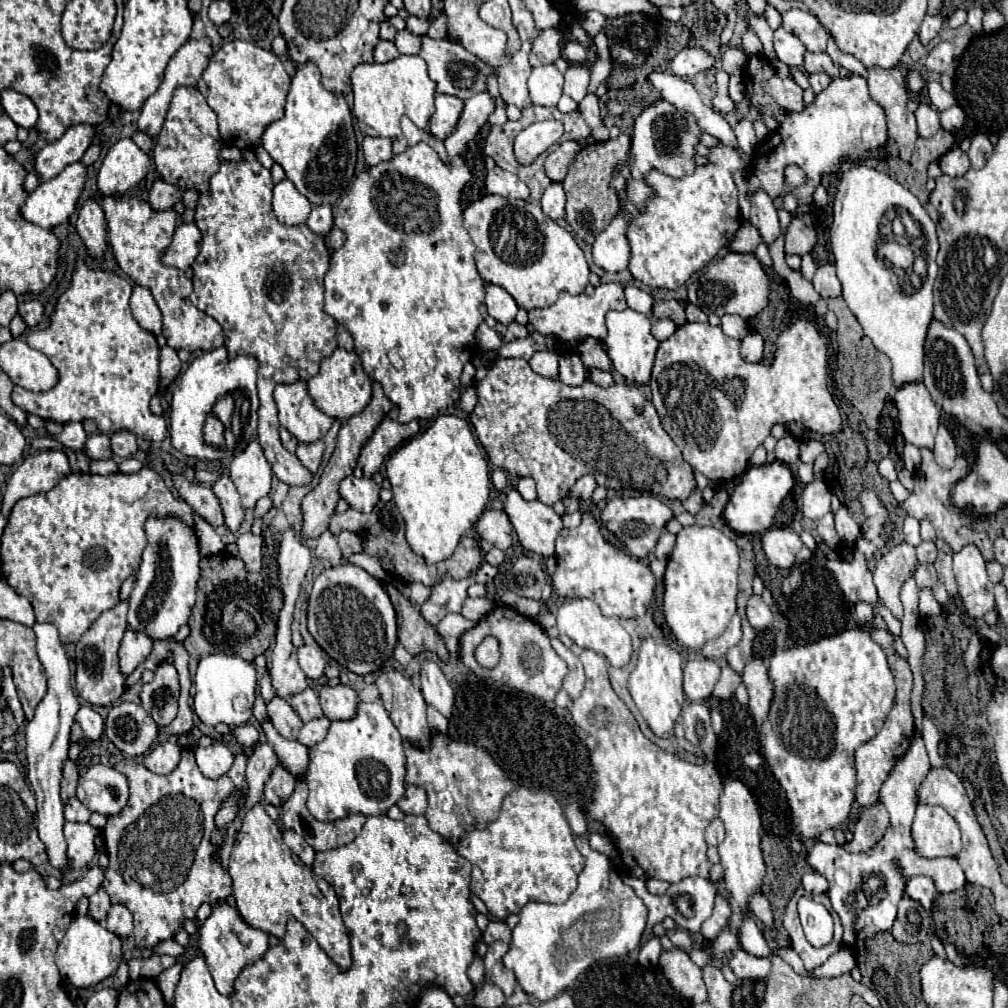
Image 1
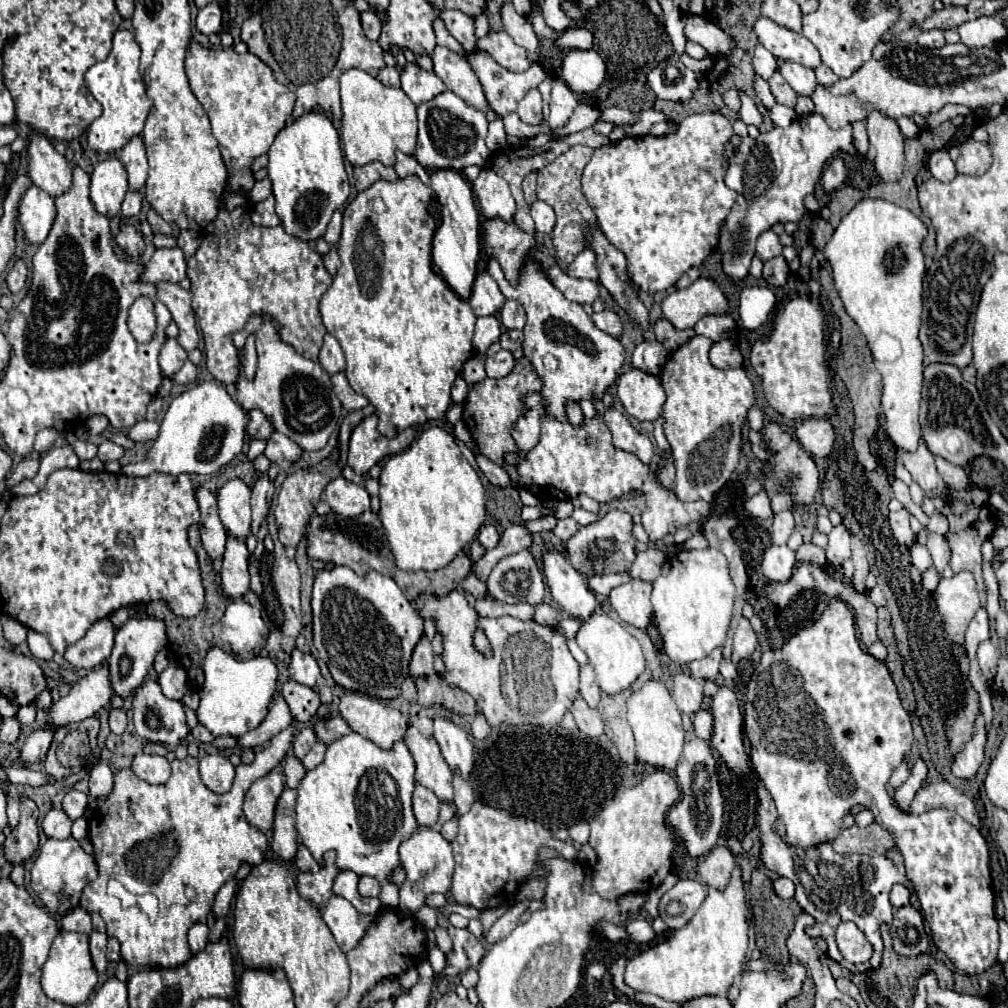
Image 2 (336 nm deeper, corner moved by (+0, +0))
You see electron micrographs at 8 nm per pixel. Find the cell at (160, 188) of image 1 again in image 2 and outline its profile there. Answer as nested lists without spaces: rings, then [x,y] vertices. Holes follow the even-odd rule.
[[[154,209],[148,211],[148,223],[152,225],[154,233],[164,233],[164,235],[172,235],[172,225],[166,223]]]

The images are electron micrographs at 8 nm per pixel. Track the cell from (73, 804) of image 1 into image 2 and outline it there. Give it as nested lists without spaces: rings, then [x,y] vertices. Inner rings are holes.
[[[50,809],[42,821],[42,829],[46,837],[54,839],[68,839],[72,829],[72,819],[62,809]]]

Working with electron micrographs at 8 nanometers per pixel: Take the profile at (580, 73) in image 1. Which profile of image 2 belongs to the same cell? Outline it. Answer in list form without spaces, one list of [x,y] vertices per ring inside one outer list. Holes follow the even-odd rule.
[[[554,79],[552,81],[552,95],[550,95],[550,117],[548,117],[548,125],[552,129],[562,127],[572,111],[576,109],[578,101],[574,97],[574,93],[570,91],[570,87],[562,81],[562,79]]]

